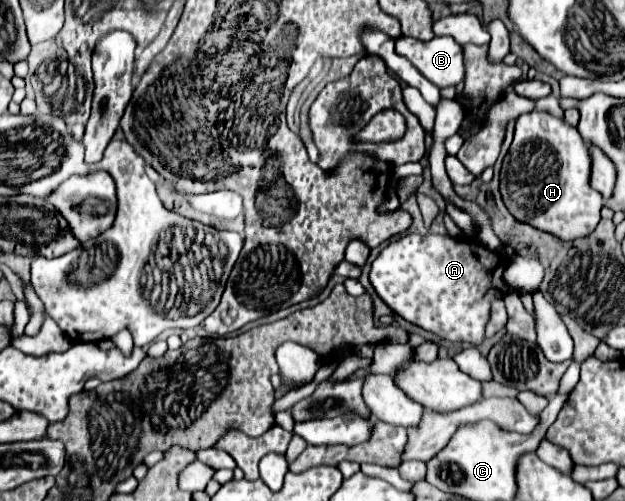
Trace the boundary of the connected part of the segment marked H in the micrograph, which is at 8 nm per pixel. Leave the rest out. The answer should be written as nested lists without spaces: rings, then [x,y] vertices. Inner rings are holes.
[[[547,111],[523,113],[501,169],[501,195],[515,219],[551,231],[559,239],[577,239],[595,231],[603,197],[591,187],[591,153],[579,131]]]

